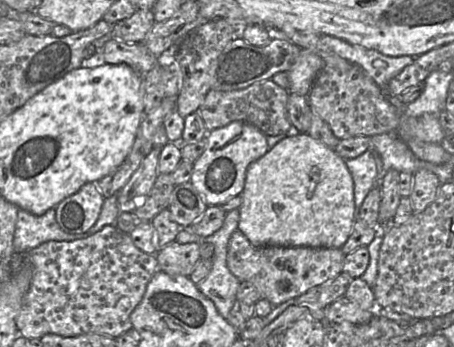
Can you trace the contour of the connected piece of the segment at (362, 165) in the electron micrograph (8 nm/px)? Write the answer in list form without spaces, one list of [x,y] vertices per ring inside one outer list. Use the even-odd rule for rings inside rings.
[[[368,149],[358,157],[344,159],[354,183],[355,221],[365,197],[378,184],[374,152]]]

